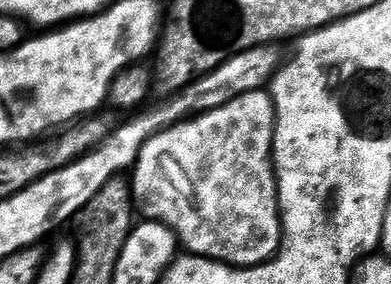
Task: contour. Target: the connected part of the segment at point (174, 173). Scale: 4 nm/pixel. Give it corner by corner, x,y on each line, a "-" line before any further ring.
267,89
250,90
238,94
222,102
213,110
203,111
187,120
177,121
176,126
169,130
160,130
156,135
145,137
139,147
134,165
130,170
131,194
135,205
144,213
145,219
160,222
176,235
179,245
184,246
189,255
210,258
213,262
222,262
229,266
259,266
261,262
269,261
267,254
268,237
275,235
278,230
278,199
276,197
276,172
272,161
272,133
276,127
276,109
272,103
272,95

